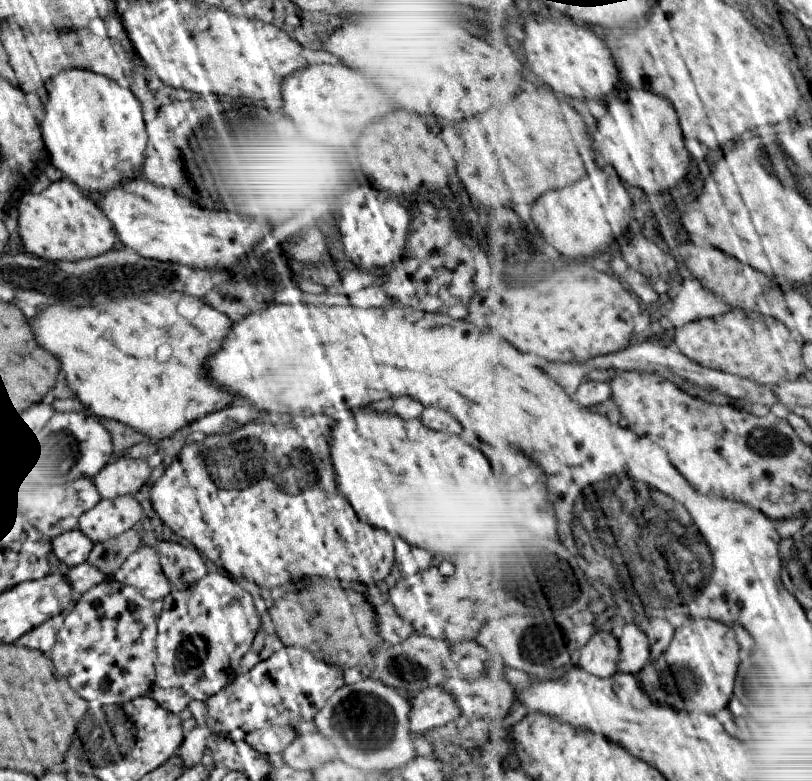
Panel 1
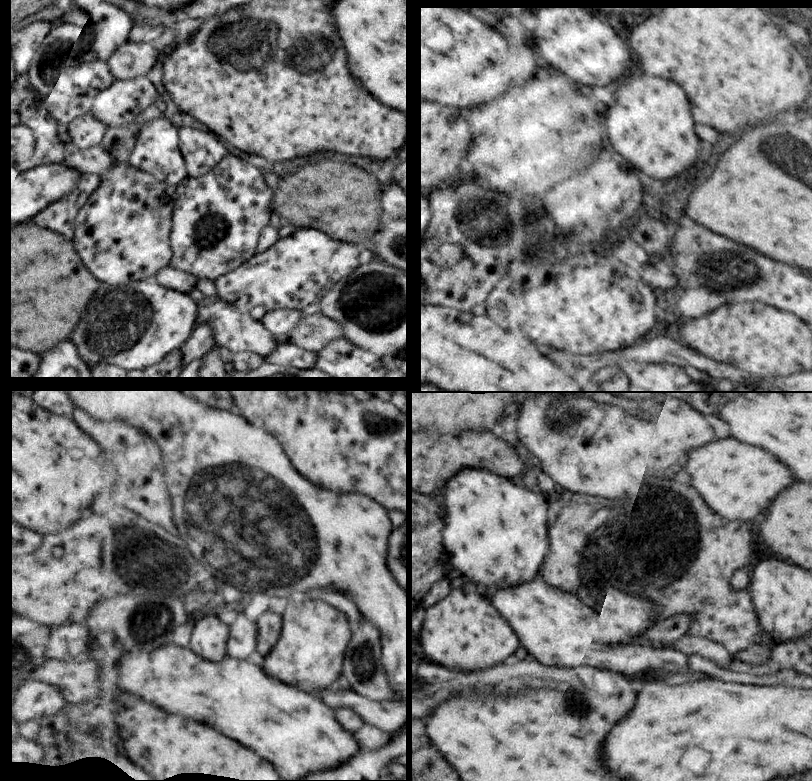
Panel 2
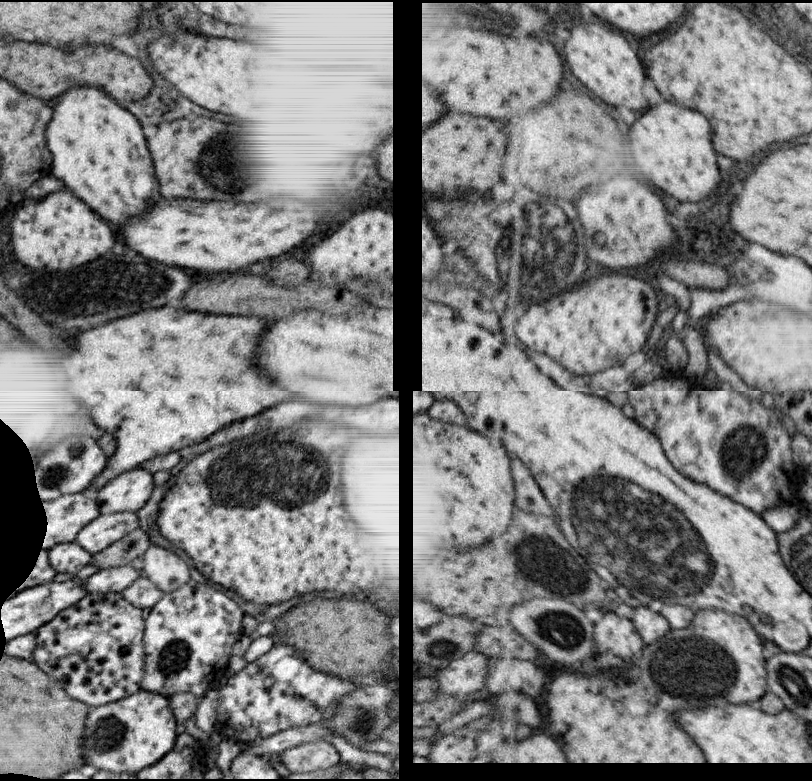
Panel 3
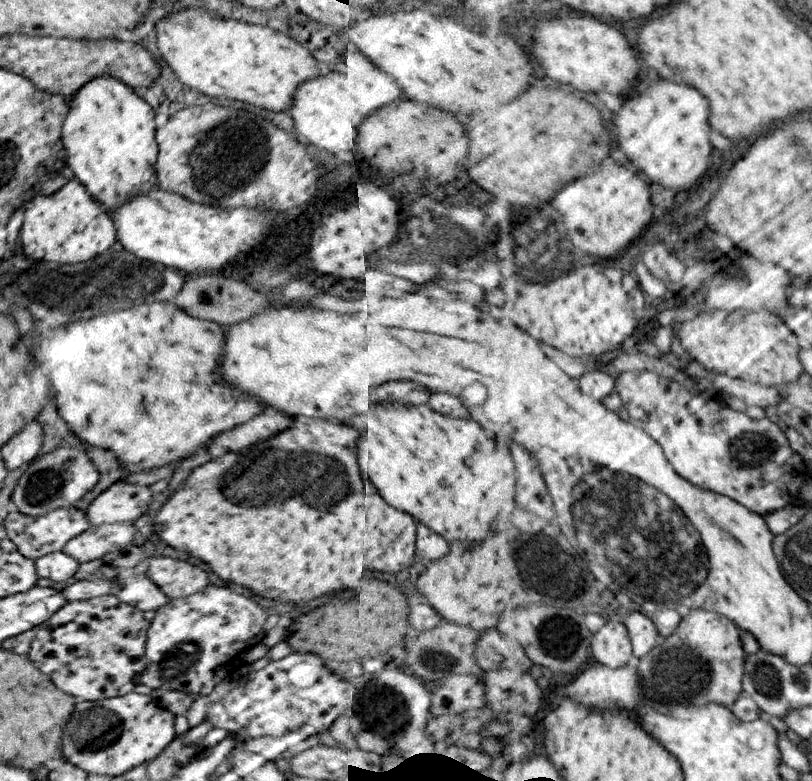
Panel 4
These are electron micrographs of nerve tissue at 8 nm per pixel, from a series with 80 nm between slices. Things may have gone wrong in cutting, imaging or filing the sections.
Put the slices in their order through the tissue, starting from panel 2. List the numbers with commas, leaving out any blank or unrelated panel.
2, 1, 4, 3

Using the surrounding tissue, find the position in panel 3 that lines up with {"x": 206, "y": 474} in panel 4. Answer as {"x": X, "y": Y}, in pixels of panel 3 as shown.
{"x": 195, "y": 465}

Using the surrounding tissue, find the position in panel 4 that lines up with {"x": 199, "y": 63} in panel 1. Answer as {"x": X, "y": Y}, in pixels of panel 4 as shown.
{"x": 209, "y": 65}

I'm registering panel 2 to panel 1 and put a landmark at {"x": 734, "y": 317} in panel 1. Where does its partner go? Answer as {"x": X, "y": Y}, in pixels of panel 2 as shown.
{"x": 755, "y": 310}

